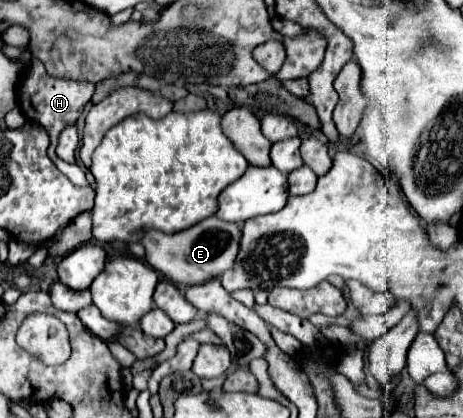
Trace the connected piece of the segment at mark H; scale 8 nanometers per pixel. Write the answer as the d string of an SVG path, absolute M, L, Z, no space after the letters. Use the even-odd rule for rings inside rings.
M34 59L22 85L20 85L20 109L34 121L38 121L42 127L46 127L48 135L50 135L50 147L48 147L48 157L52 159L52 163L58 167L58 171L62 171L74 185L88 185L84 169L80 169L78 165L70 165L58 159L58 155L54 153L56 145L58 145L58 135L62 129L66 129L68 125L74 125L76 119L80 117L84 105L90 101L90 97L94 95L94 85L92 83L84 83L84 81L64 81L64 79L54 79L44 71L44 65Z

